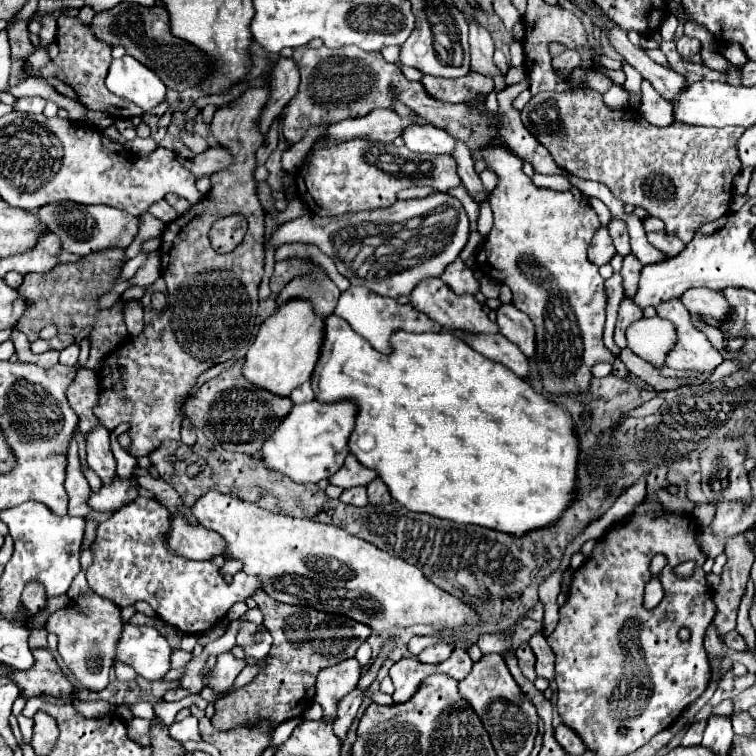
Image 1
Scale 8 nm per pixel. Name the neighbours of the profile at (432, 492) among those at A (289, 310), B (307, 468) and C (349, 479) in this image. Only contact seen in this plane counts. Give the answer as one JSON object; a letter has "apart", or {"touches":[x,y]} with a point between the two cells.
{"A":{"touches":[319,349]},"B":{"touches":[355,416]},"C":{"touches":[363,464]}}

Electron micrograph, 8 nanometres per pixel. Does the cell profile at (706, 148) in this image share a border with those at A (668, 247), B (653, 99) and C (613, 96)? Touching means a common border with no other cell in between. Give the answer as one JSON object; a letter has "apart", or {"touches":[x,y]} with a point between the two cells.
{"A":{"touches":[675,236]},"B":{"touches":[652,122]},"C":{"touches":[611,108]}}

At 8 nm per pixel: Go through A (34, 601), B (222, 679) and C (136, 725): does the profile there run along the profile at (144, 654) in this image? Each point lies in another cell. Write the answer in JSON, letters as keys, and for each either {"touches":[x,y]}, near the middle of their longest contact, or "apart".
{"A":"apart","B":"apart","C":"apart"}

